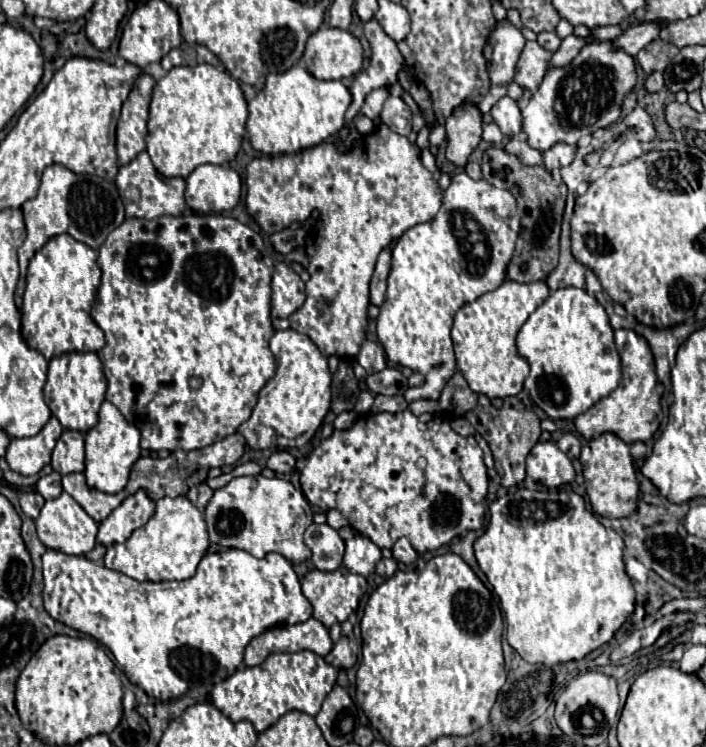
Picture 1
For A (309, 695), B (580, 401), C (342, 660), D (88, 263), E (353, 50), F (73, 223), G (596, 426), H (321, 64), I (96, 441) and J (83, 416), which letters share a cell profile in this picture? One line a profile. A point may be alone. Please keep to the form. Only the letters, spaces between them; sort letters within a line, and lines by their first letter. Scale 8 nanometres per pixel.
A
B
C
D
E H
F
G
I
J

